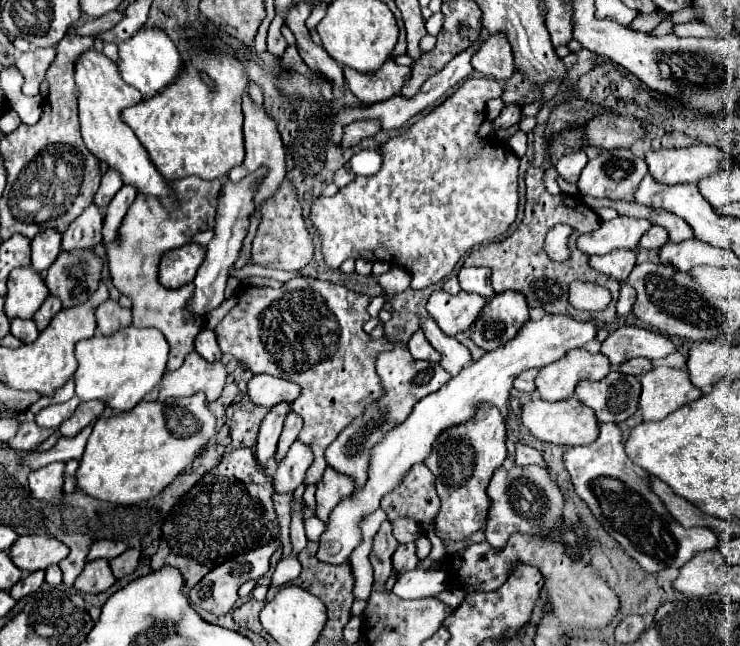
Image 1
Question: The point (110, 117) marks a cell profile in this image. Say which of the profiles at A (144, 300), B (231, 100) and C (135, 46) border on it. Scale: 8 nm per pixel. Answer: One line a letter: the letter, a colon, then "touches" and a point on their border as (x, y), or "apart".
A: touches (159, 197)
B: touches (139, 139)
C: touches (125, 81)

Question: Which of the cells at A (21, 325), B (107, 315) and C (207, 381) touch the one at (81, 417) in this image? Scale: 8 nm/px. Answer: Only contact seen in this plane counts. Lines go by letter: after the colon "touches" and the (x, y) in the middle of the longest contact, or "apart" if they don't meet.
A: apart
B: apart
C: apart

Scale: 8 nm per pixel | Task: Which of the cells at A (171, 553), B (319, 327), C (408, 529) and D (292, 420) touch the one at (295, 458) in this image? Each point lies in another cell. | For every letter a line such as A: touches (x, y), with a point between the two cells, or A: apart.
A: touches (273, 486)
B: touches (312, 457)
C: apart
D: touches (287, 450)

